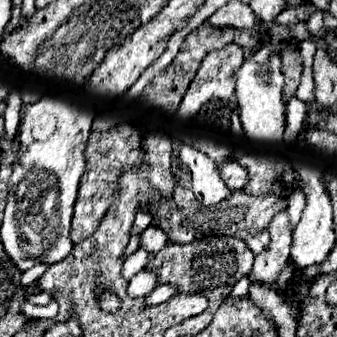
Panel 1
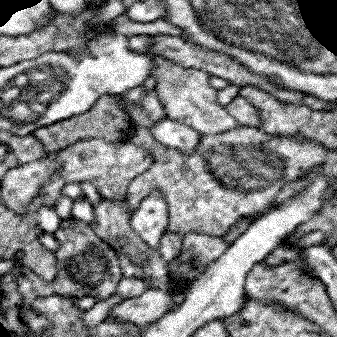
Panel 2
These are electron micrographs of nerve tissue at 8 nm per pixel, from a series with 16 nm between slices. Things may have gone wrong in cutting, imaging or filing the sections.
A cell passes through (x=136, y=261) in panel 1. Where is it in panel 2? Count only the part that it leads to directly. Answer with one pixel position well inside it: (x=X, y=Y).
(x=63, y=209)

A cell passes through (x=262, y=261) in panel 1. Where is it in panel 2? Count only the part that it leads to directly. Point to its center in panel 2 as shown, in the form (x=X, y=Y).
(x=147, y=309)

